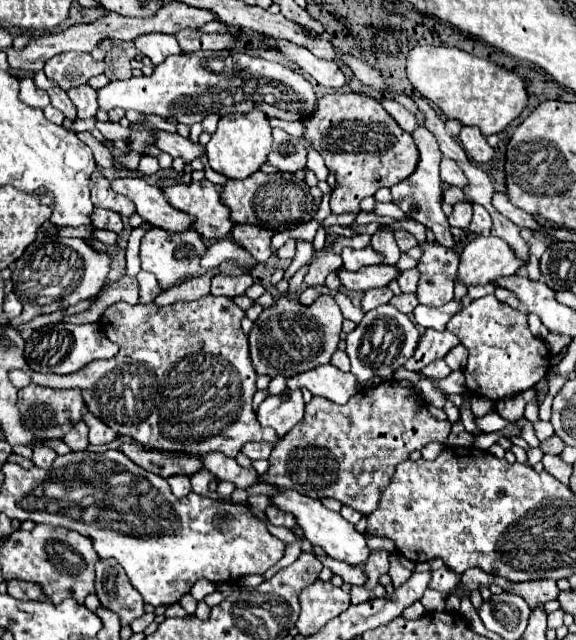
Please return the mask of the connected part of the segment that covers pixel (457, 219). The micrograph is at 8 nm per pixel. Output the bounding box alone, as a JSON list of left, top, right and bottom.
[449,204,471,228]

